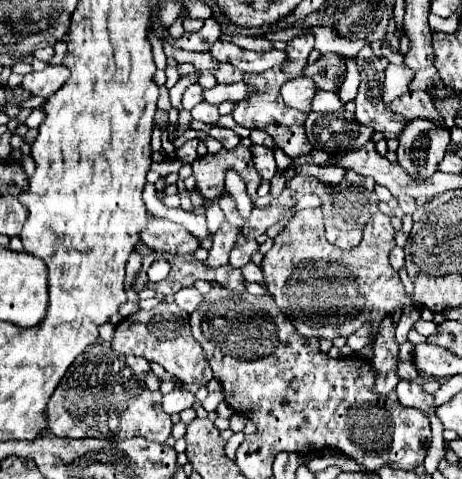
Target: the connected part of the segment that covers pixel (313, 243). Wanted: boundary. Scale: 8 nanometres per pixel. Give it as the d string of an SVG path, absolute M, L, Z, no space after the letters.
M301 210L301 212L287 224L287 228L285 228L279 236L275 236L275 244L273 244L271 252L265 254L265 260L263 260L263 264L261 264L261 270L263 270L263 274L265 274L267 292L275 298L279 310L283 310L283 304L301 304L301 306L299 306L301 310L297 310L297 314L291 316L291 322L293 322L293 326L299 330L299 334L303 334L303 336L307 336L307 338L309 338L309 336L329 338L329 340L333 340L333 338L337 338L337 336L345 336L345 338L347 338L347 336L351 336L355 330L359 330L359 328L361 328L363 324L367 324L367 322L371 322L373 334L377 334L377 332L379 332L379 322L381 322L387 314L393 314L393 320L399 322L401 306L403 306L403 302L405 302L405 288L403 288L403 284L401 284L401 278L399 278L399 274L397 274L397 272L391 268L391 264L389 264L389 252L391 252L391 248L395 246L395 238L393 238L393 236L395 236L395 230L393 230L393 226L391 226L389 216L385 216L383 212L377 212L377 214L371 216L371 220L365 224L361 244L359 244L357 248L353 248L353 250L339 250L339 248L333 248L333 244L329 244L327 238L325 238L325 226L323 226L323 214L321 214L321 210Z

